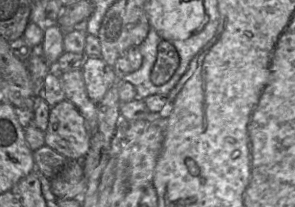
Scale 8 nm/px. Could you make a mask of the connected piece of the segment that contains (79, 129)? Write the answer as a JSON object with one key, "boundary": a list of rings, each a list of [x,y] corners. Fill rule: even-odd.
{"boundary":[[[64,100],[51,107],[45,131],[45,145],[65,156],[68,161],[82,161],[87,155],[91,145],[91,130],[85,118],[70,101]]]}

